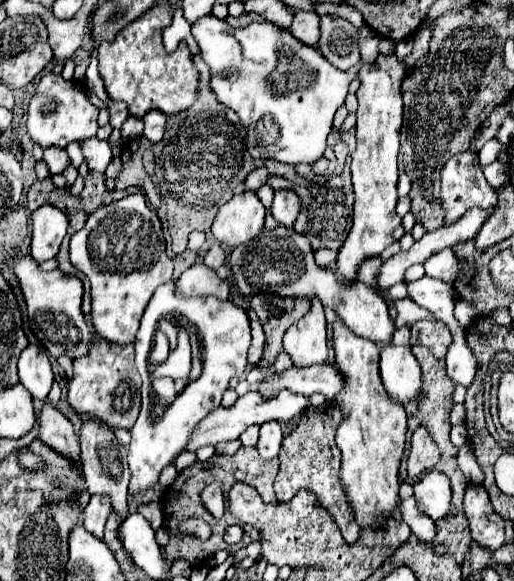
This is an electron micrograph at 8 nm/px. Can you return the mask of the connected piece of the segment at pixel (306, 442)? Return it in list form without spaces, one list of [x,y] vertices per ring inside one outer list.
[[[325,403],[323,407],[309,407],[303,411],[297,427],[283,439],[281,451],[279,451],[279,473],[275,477],[275,493],[279,501],[291,499],[297,491],[309,489],[321,507],[325,507],[337,527],[341,529],[343,537],[353,543],[359,537],[359,525],[355,523],[349,503],[343,495],[343,489],[339,487],[339,463],[341,463],[341,451],[335,445],[335,431],[343,421],[341,407],[337,403]]]

